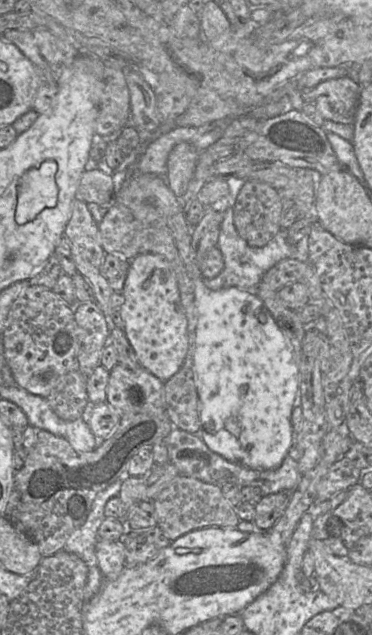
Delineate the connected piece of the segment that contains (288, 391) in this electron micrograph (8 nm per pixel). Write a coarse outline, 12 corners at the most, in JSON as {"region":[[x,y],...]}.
{"region":[[133,173],[194,285],[199,435],[278,468],[299,368],[254,290],[211,290],[165,177]]}

